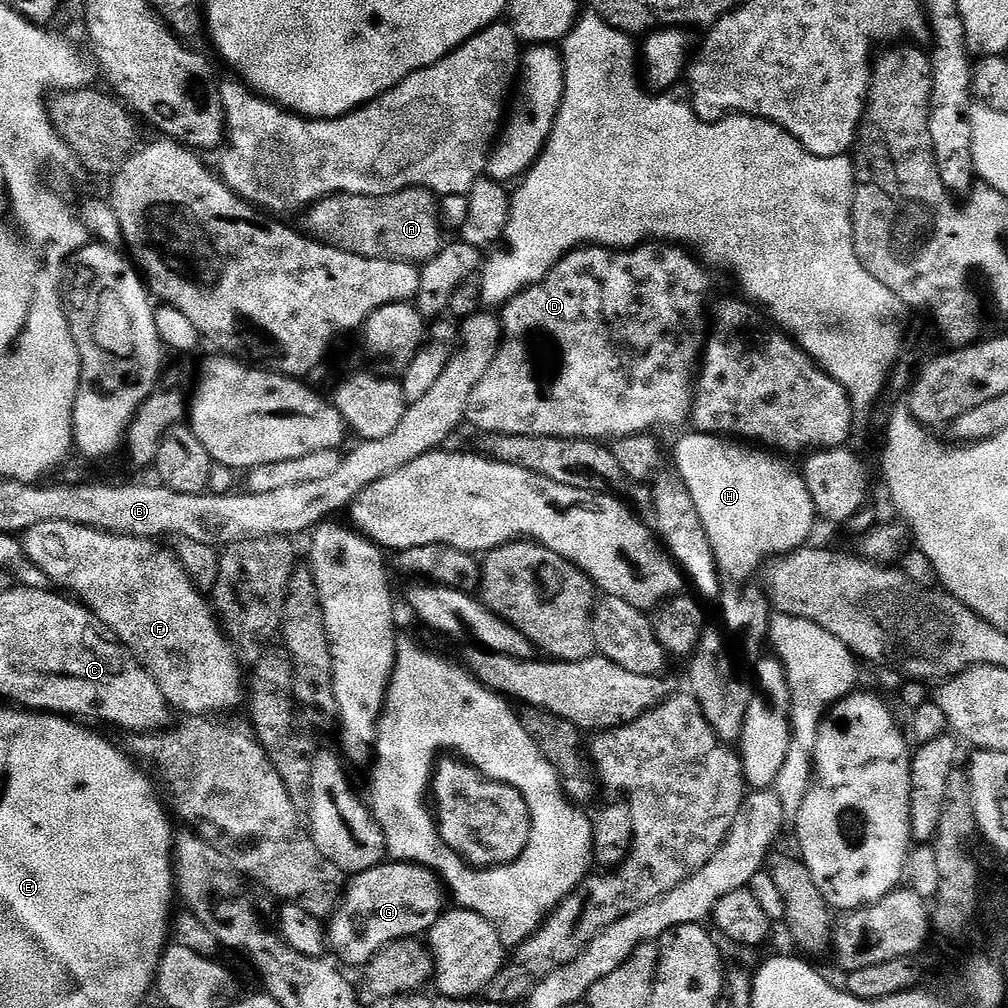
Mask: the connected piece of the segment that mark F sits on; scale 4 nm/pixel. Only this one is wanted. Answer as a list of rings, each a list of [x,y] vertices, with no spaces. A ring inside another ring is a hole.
[[[38,522],[38,526],[23,533],[22,543],[26,554],[38,562],[49,581],[95,614],[113,637],[135,656],[150,678],[158,682],[158,690],[162,690],[173,709],[181,708],[181,713],[190,716],[212,718],[245,703],[246,676],[240,673],[242,660],[238,649],[228,639],[205,593],[192,583],[167,547],[159,548],[156,540],[115,536],[113,532],[74,522]]]

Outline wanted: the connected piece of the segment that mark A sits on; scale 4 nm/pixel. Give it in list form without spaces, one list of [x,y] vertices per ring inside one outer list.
[[[407,188],[385,196],[338,194],[316,201],[307,209],[308,228],[322,244],[366,258],[405,260],[423,266],[441,250],[440,208],[437,197],[427,188]]]

